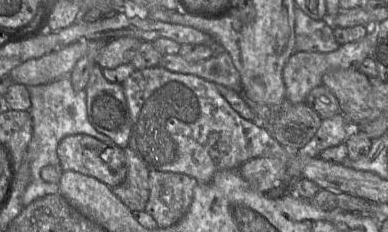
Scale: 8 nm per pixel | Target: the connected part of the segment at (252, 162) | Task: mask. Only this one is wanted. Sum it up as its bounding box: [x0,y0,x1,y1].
[239,157,286,193]

